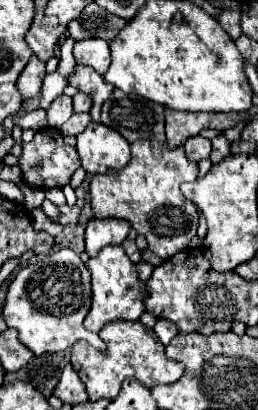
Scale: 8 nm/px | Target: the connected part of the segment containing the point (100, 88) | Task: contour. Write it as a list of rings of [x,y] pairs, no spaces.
[[[76,65],[74,67],[74,73],[68,77],[68,85],[76,87],[78,91],[86,93],[92,99],[90,117],[92,117],[92,121],[100,121],[102,103],[110,97],[114,87],[110,83],[106,83],[100,73],[92,71],[90,67],[84,67],[84,65]]]

